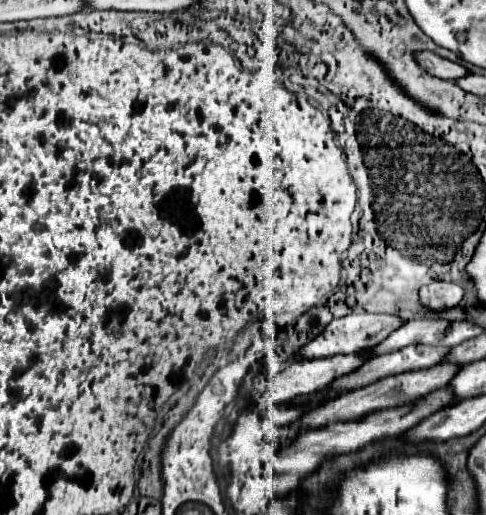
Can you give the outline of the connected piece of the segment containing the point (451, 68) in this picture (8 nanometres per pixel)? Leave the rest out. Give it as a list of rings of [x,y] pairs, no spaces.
[[[418,50],[416,52],[416,62],[420,64],[420,68],[428,70],[428,74],[444,78],[444,80],[456,80],[460,76],[466,76],[468,70],[456,62],[450,62],[430,50]]]

